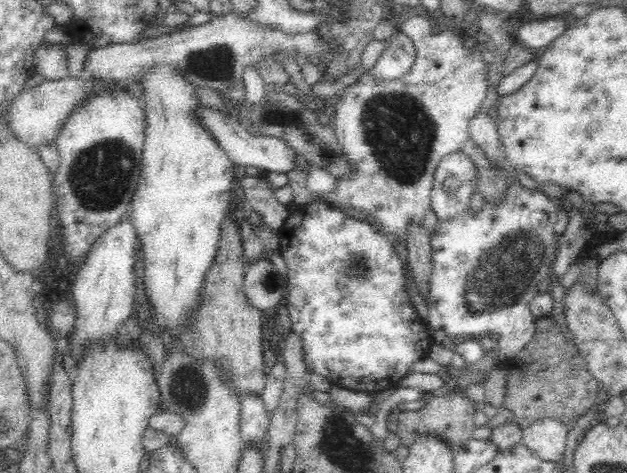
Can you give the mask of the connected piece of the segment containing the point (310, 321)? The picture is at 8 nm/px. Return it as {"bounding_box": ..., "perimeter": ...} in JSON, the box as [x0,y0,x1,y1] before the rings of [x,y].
{"bounding_box":[276,200,434,393],"perimeter":[[[321,200],[301,208],[295,212],[295,218],[291,216],[285,222],[285,225],[276,232],[279,237],[279,248],[281,256],[285,259],[288,269],[288,291],[289,291],[289,316],[291,320],[292,330],[299,335],[303,345],[303,359],[305,359],[305,367],[312,370],[320,377],[326,378],[332,385],[347,388],[355,392],[373,392],[377,393],[385,388],[390,388],[397,384],[399,380],[405,378],[406,374],[413,364],[430,353],[431,345],[434,341],[431,336],[431,328],[427,326],[417,315],[413,303],[406,288],[405,272],[403,264],[399,260],[397,252],[393,246],[393,242],[385,237],[383,233],[377,231],[369,222],[361,222],[355,217],[349,217],[341,209],[337,209],[327,205]]]}

